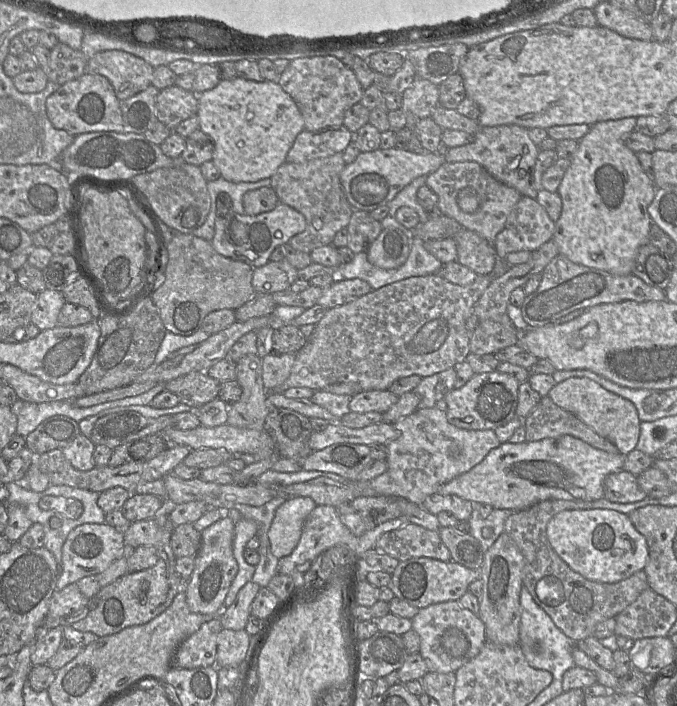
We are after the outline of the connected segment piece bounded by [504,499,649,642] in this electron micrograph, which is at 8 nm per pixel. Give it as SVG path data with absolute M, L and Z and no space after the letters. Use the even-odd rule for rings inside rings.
M543 500L514 511L504 523L504 531L513 539L524 557L523 587L555 625L574 642L593 636L599 623L615 618L649 588L643 570L616 583L600 583L586 579L572 570L554 551L546 534L548 522L561 511L583 509L580 501L582 500Z

